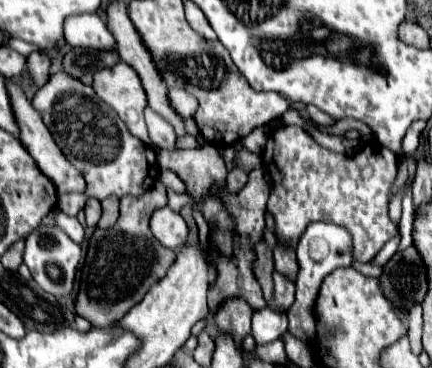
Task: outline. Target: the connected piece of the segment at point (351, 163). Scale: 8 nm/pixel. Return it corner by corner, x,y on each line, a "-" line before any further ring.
288,125
288,127
278,127
262,153
262,163
266,165
266,171
272,177
272,193
268,201
268,211
272,213
276,221
276,235
296,247
298,237
304,233
306,225
314,221
324,221
324,223
338,223
346,225
354,239
354,257
360,263
370,263
378,251
384,247
390,237
398,233
398,225
390,221
388,217
388,193
390,185
396,177
398,171
398,157
386,149
380,143
366,143
360,145
352,153
334,153
330,149
324,149
318,145
310,133
306,133
302,127

